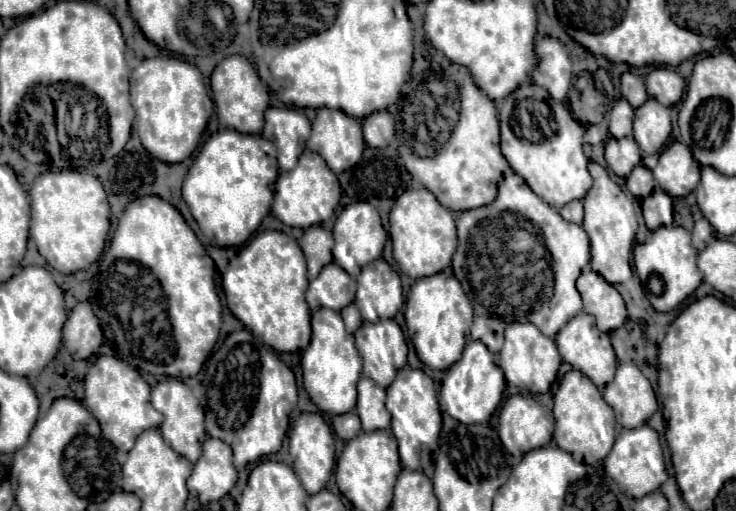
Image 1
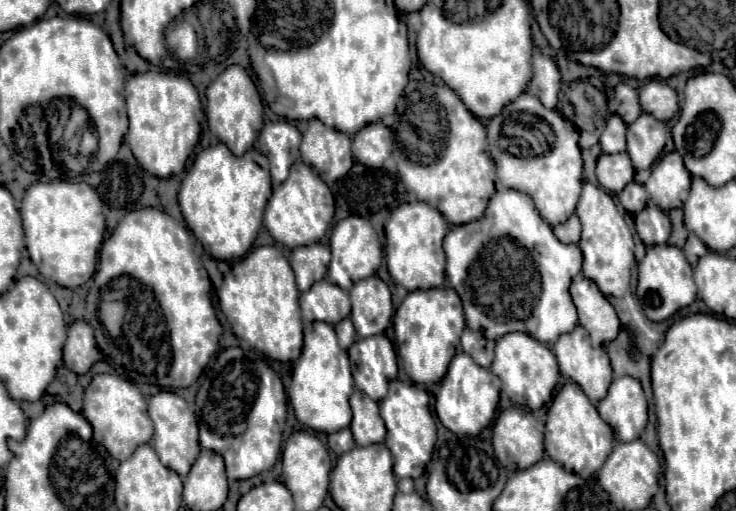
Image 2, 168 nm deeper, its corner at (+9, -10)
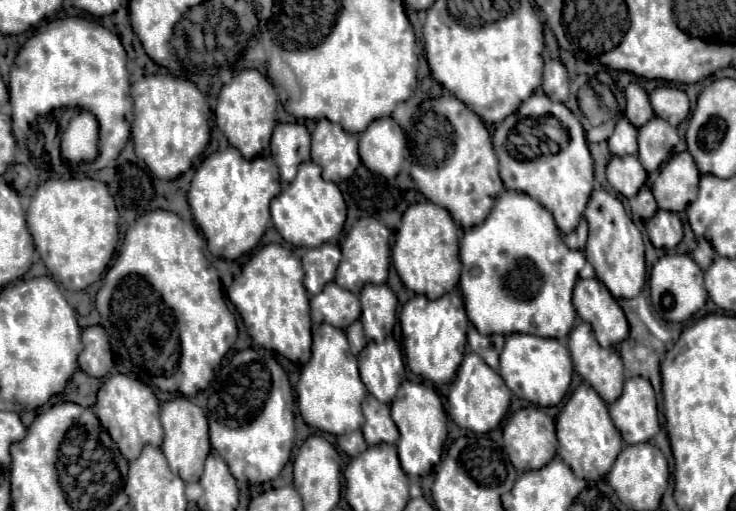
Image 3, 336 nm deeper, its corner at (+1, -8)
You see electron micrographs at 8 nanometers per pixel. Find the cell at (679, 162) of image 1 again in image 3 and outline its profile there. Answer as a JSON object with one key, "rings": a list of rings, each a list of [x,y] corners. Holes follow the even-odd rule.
{"rings":[[[681,152],[669,158],[651,190],[661,210],[683,212],[699,192],[699,170],[691,154]]]}

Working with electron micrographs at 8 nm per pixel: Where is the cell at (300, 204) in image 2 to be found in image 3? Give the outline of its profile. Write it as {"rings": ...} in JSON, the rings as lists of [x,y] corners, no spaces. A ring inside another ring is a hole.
{"rings":[[[303,162],[299,166],[297,178],[271,200],[271,218],[277,232],[285,242],[297,248],[315,248],[333,238],[343,230],[347,216],[347,206],[337,184],[323,180],[319,166],[315,162]]]}

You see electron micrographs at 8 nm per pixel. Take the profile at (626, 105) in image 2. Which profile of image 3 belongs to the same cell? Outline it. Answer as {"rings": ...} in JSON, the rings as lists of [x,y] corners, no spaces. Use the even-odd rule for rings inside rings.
{"rings":[[[629,84],[625,88],[625,98],[627,98],[625,116],[627,116],[627,120],[635,128],[647,124],[653,118],[653,110],[651,110],[651,104],[649,104],[649,96],[647,96],[647,92],[639,84]]]}

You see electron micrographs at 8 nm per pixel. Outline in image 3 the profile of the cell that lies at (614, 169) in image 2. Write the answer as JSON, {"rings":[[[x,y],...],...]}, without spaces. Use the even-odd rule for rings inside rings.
{"rings":[[[613,156],[607,164],[607,180],[615,192],[633,198],[645,184],[647,172],[637,156]]]}

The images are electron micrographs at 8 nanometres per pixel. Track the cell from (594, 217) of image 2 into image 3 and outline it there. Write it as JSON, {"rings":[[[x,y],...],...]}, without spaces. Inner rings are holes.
{"rings":[[[603,188],[593,190],[585,210],[585,218],[589,222],[589,240],[587,240],[585,256],[593,264],[597,278],[611,290],[615,298],[635,298],[641,292],[647,278],[645,246],[641,232],[627,216],[617,196],[605,192]]]}

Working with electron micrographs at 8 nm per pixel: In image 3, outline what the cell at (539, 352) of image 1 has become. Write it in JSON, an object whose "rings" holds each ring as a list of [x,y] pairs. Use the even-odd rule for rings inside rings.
{"rings":[[[509,334],[501,352],[501,378],[511,392],[537,406],[557,406],[569,393],[573,378],[573,362],[567,346],[555,338],[539,338],[533,334]]]}

